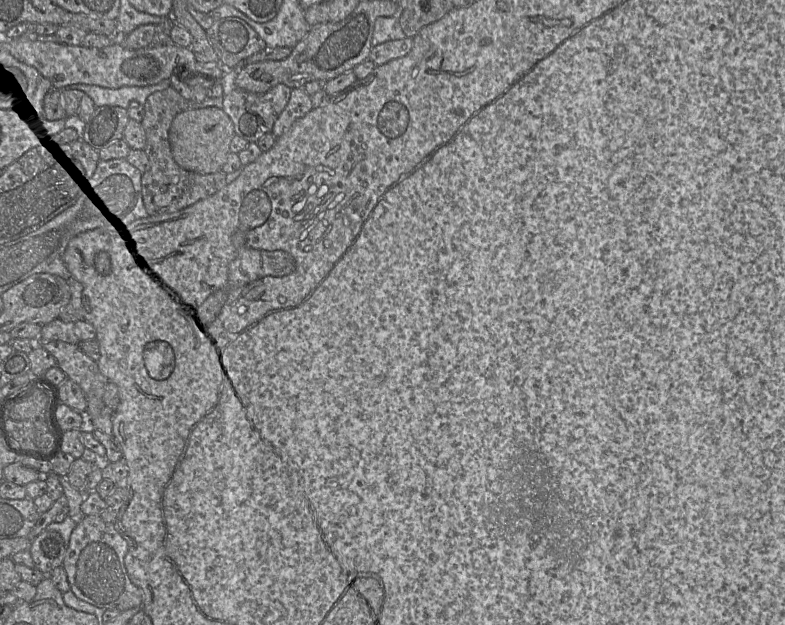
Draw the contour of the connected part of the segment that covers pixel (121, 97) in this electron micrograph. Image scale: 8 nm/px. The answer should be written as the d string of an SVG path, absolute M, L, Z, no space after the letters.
M170 79L162 80L157 84L147 86L121 86L119 88L106 88L90 84L70 84L75 89L85 92L96 106L111 105L128 108L131 101L144 105L147 97L171 85Z

